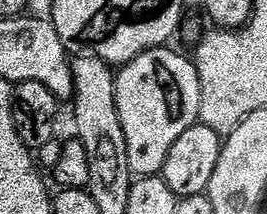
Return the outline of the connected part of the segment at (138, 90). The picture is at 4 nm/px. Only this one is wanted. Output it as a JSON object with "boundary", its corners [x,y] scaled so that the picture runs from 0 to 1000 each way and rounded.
{"boundary":[[[637,215],[517,257],[431,355],[431,486],[476,664],[483,790],[506,827],[581,827],[607,804],[633,696],[727,575],[745,570],[753,379],[745,318]]]}

